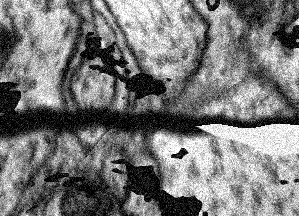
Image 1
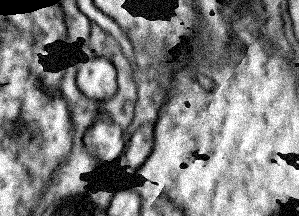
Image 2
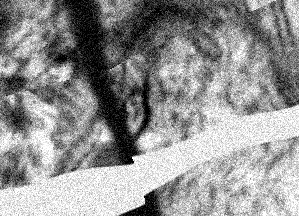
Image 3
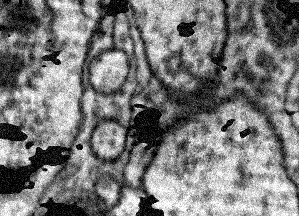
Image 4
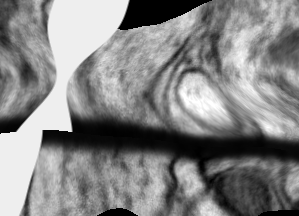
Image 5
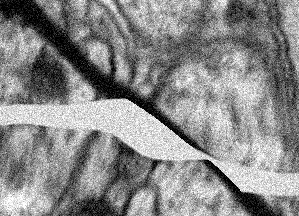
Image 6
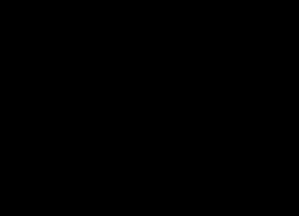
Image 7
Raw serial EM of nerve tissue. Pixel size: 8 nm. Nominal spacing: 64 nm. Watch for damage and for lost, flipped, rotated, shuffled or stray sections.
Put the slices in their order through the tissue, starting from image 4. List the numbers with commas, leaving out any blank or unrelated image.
4, 5, 1, 6, 2, 3

